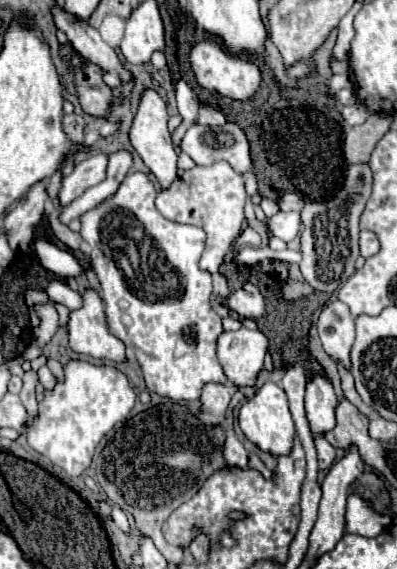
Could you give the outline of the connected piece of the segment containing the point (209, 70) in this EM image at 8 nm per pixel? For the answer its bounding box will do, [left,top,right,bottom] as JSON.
[190,41,260,101]

